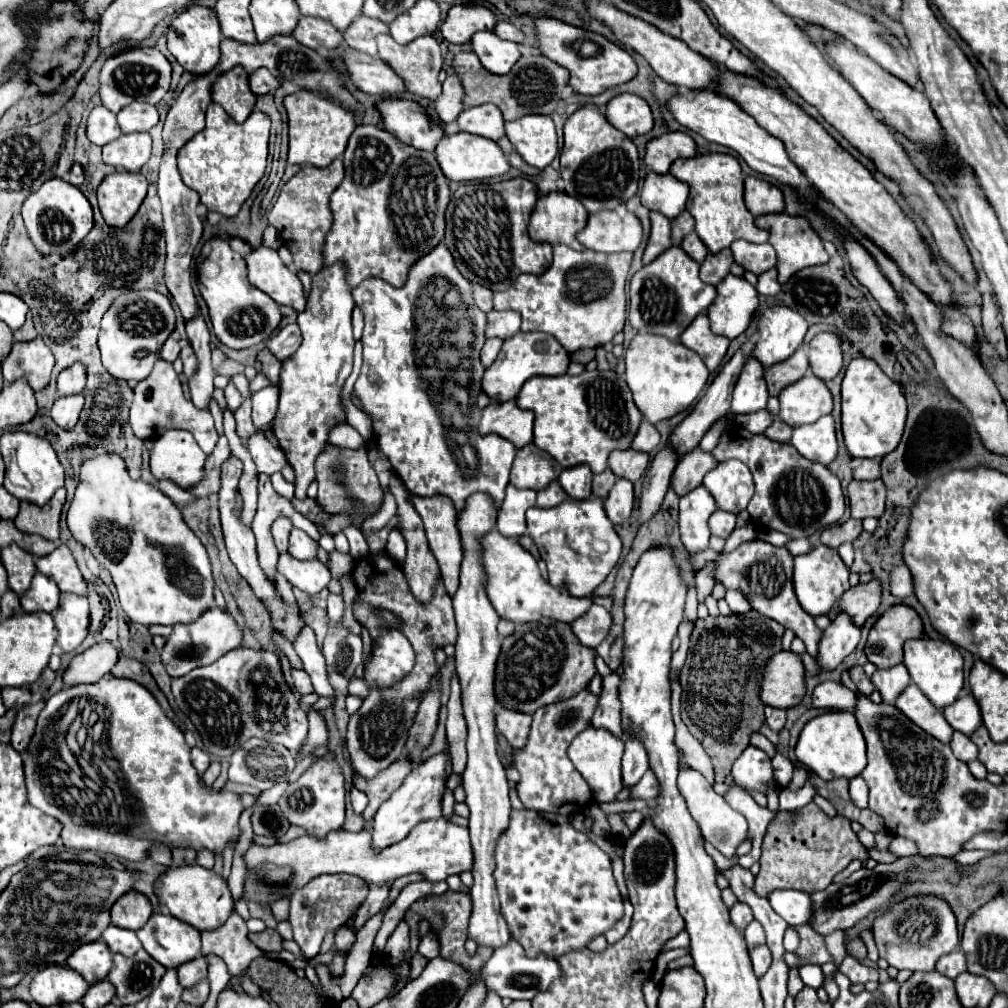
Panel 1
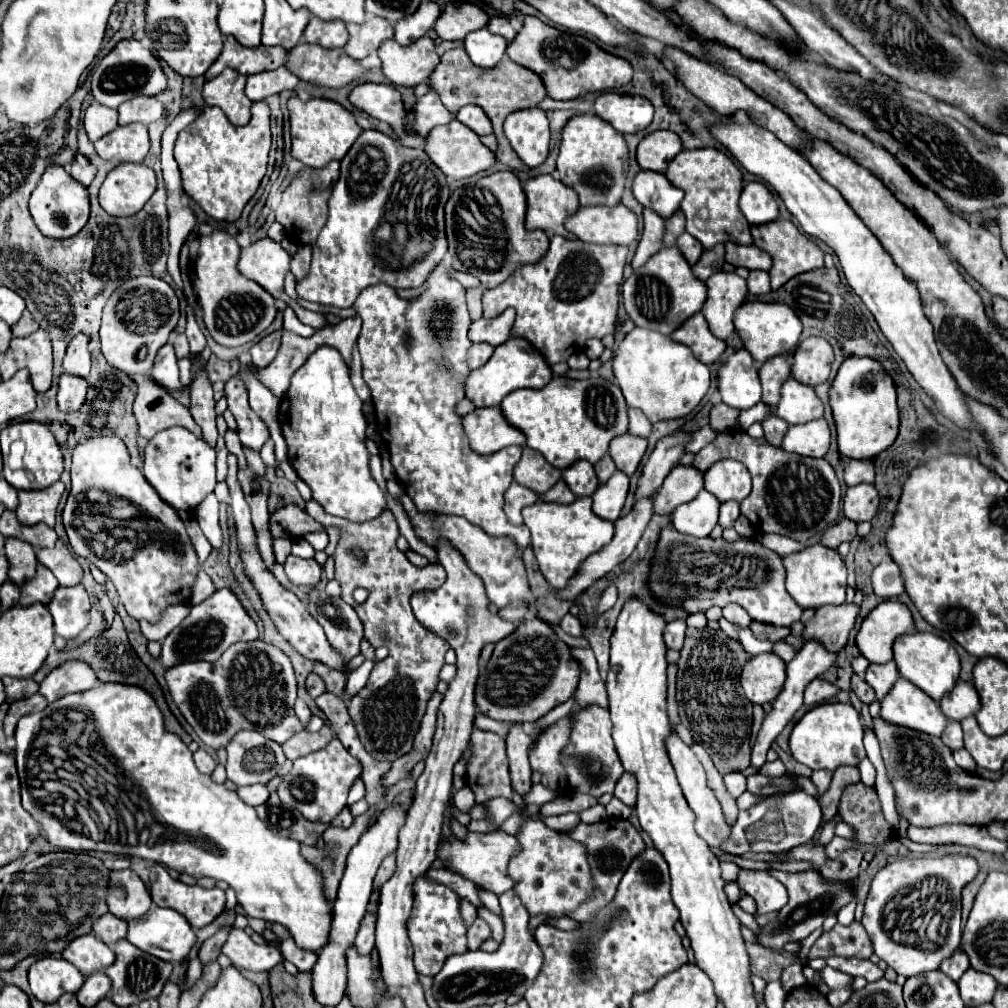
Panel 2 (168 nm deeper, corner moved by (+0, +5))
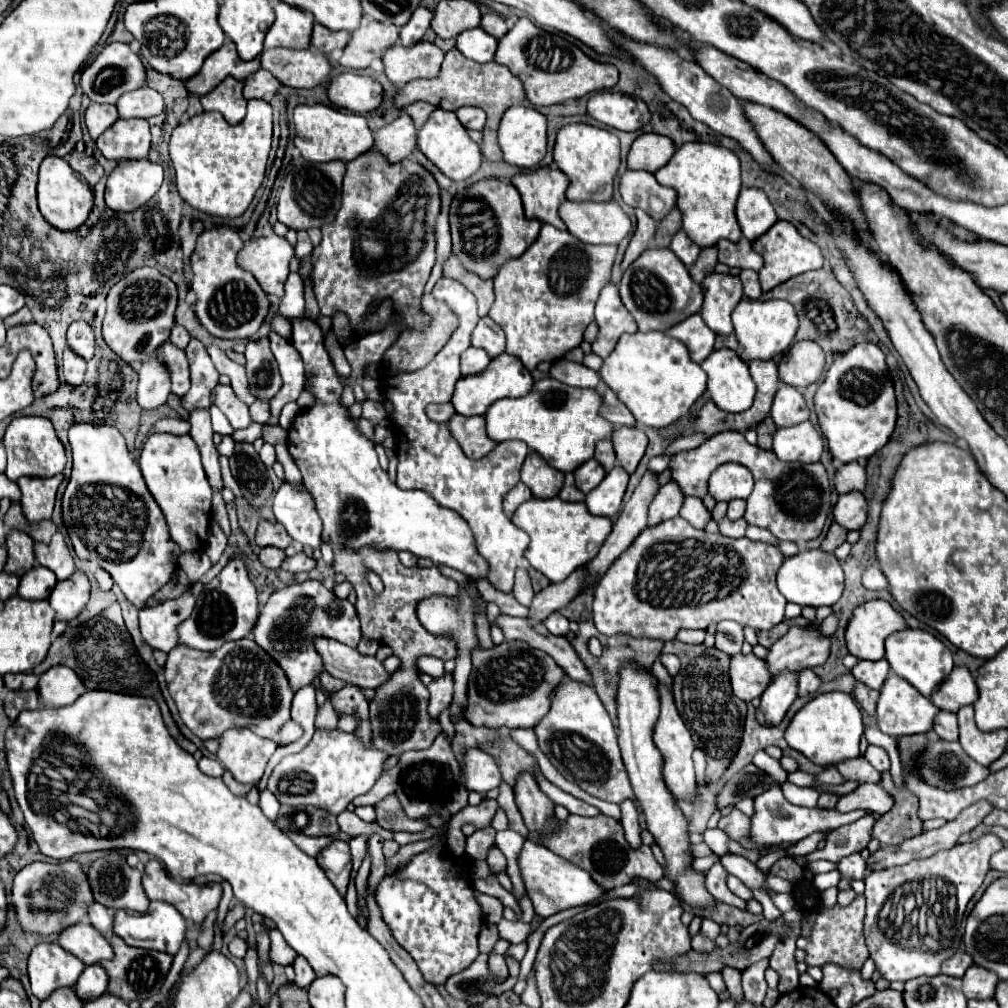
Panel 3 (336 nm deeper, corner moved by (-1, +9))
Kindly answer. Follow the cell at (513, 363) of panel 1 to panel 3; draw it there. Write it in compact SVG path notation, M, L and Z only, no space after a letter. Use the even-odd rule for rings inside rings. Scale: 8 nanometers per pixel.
M503 352L497 358L493 358L491 364L483 372L473 374L473 376L463 376L455 386L455 394L451 402L459 414L475 416L475 414L485 414L487 408L499 398L519 398L519 396L529 394L531 386L533 386L533 376L523 366L523 362L517 356Z

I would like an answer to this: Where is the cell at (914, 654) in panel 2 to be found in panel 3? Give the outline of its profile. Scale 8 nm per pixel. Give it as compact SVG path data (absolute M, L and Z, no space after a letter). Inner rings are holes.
M901 630L887 638L885 642L885 658L891 670L913 684L923 696L929 696L937 684L941 684L953 670L953 654L951 650L931 632L925 630Z

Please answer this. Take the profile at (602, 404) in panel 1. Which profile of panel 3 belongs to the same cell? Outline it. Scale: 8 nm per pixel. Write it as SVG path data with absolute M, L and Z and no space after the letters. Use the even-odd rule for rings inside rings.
M543 378L533 384L533 390L527 396L521 398L501 398L499 402L493 402L489 410L485 412L487 420L487 434L495 442L503 440L521 440L525 442L533 452L541 454L553 468L561 472L573 472L577 466L593 458L595 444L601 440L607 440L613 436L615 426L601 416L603 396L597 392L597 388L583 390L583 388L571 388L555 378Z

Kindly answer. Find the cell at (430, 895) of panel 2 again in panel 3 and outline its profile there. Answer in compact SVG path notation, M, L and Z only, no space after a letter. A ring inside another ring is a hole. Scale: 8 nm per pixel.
M443 846L429 848L417 854L409 862L409 866L405 866L405 870L387 874L385 882L381 882L381 886L377 888L377 902L381 902L385 922L389 922L393 936L413 956L427 982L445 984L445 978L449 978L449 974L457 974L457 970L463 970L465 966L469 966L469 962L473 962L473 958L477 958L477 936L483 924L483 914L467 880L467 866L447 860Z

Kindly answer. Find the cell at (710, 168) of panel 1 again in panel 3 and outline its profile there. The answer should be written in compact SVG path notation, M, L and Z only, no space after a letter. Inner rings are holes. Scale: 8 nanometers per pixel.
M707 142L683 144L667 166L655 172L655 178L659 184L677 190L677 208L683 214L683 230L697 246L707 248L723 238L739 242L741 226L735 218L735 202L741 190L741 164L729 148Z

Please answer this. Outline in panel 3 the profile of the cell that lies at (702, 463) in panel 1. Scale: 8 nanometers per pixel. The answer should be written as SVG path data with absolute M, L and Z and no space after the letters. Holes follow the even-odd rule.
M669 480L667 484L663 484L661 490L657 492L657 498L649 506L649 526L675 518L683 506L683 500L685 500L685 494L675 480Z

